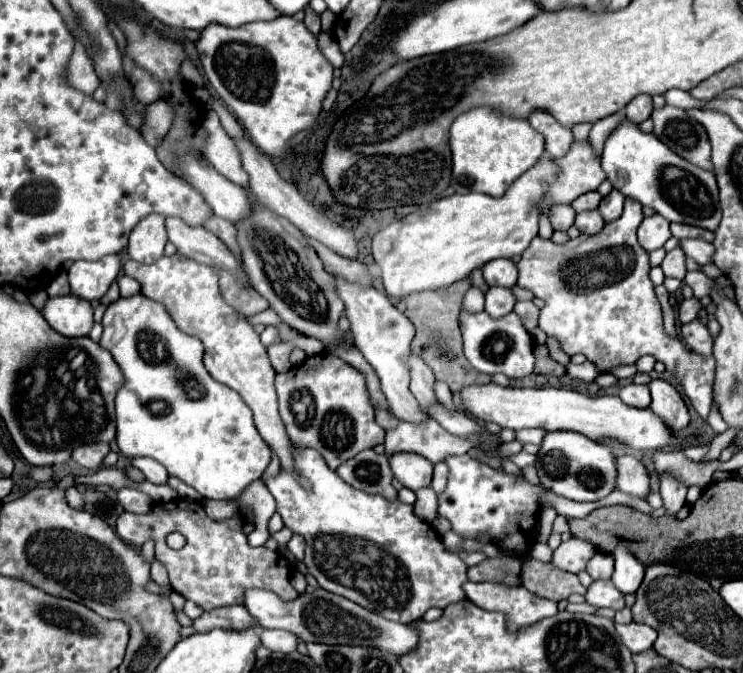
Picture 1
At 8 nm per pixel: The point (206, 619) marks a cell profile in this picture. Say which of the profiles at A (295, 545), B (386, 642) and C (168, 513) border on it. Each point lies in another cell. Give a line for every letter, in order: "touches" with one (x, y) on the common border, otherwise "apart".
A: apart
B: touches (250, 614)
C: touches (223, 606)

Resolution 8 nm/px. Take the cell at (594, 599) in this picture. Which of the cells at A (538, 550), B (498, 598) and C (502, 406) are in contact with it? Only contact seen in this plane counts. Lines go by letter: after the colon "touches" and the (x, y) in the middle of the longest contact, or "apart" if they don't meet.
A: apart
B: apart
C: apart

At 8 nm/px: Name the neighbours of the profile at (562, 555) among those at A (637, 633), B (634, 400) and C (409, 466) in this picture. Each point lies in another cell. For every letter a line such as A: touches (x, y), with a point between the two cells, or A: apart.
A: apart
B: apart
C: apart

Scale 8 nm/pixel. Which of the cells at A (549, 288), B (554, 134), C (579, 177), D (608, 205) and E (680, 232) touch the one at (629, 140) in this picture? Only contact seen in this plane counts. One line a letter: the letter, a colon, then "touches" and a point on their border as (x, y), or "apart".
A: touches (635, 199)
B: apart
C: touches (602, 168)
D: touches (620, 192)
E: touches (693, 225)

